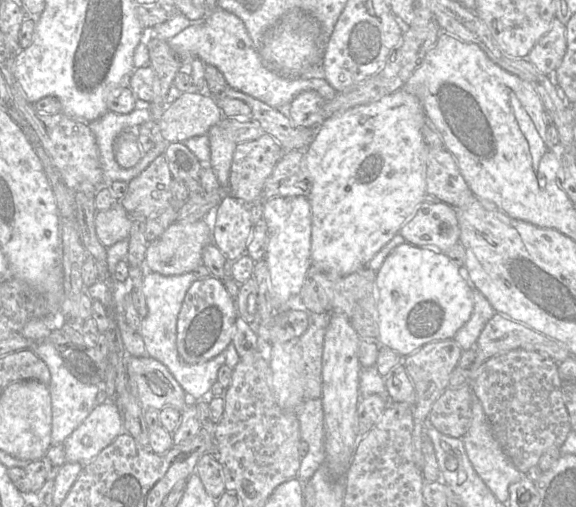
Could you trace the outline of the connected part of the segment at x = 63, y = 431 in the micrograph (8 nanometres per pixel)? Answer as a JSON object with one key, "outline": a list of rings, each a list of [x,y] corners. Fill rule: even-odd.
{"outline":[[[33,318],[26,322],[20,334],[35,342],[30,348],[47,365],[51,380],[48,385],[51,397],[52,428],[51,446],[63,444],[65,439],[88,417],[95,407],[95,399],[100,387],[85,385],[79,382],[67,369],[57,350],[45,340],[51,331],[47,328],[44,320]]]}

